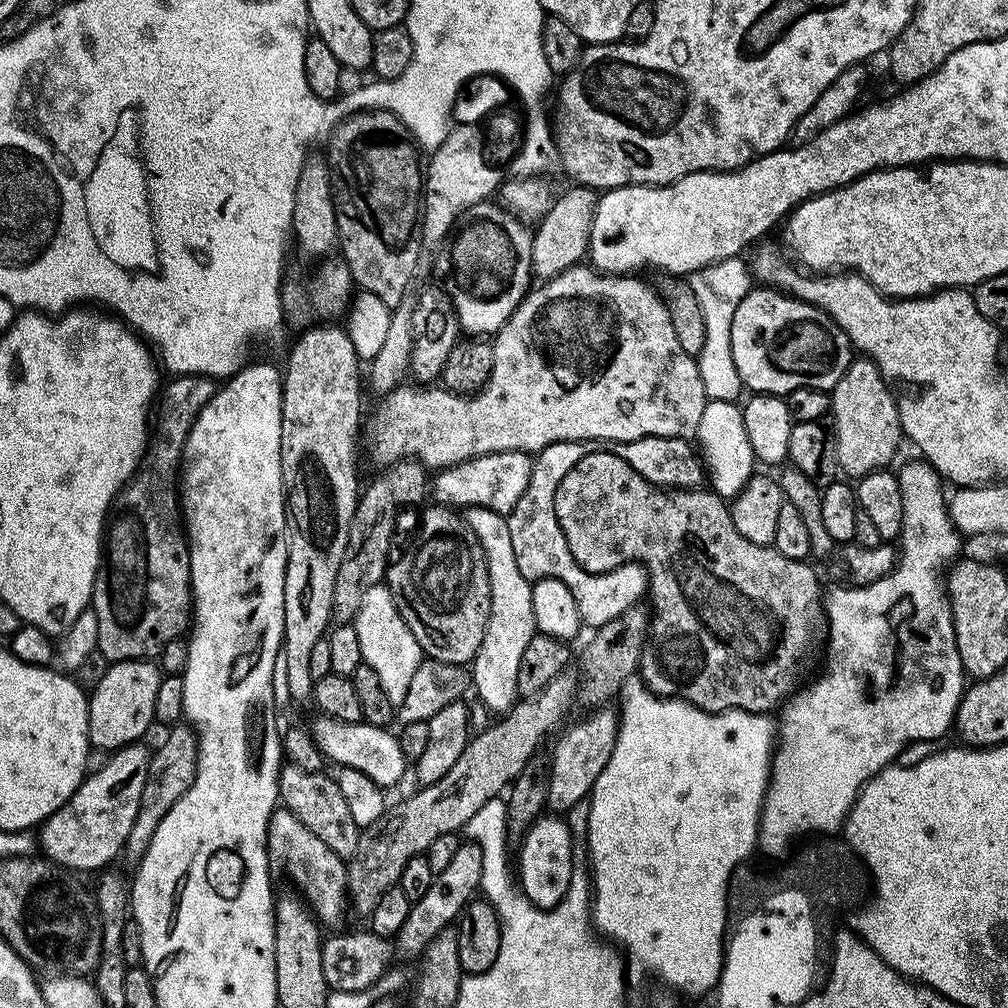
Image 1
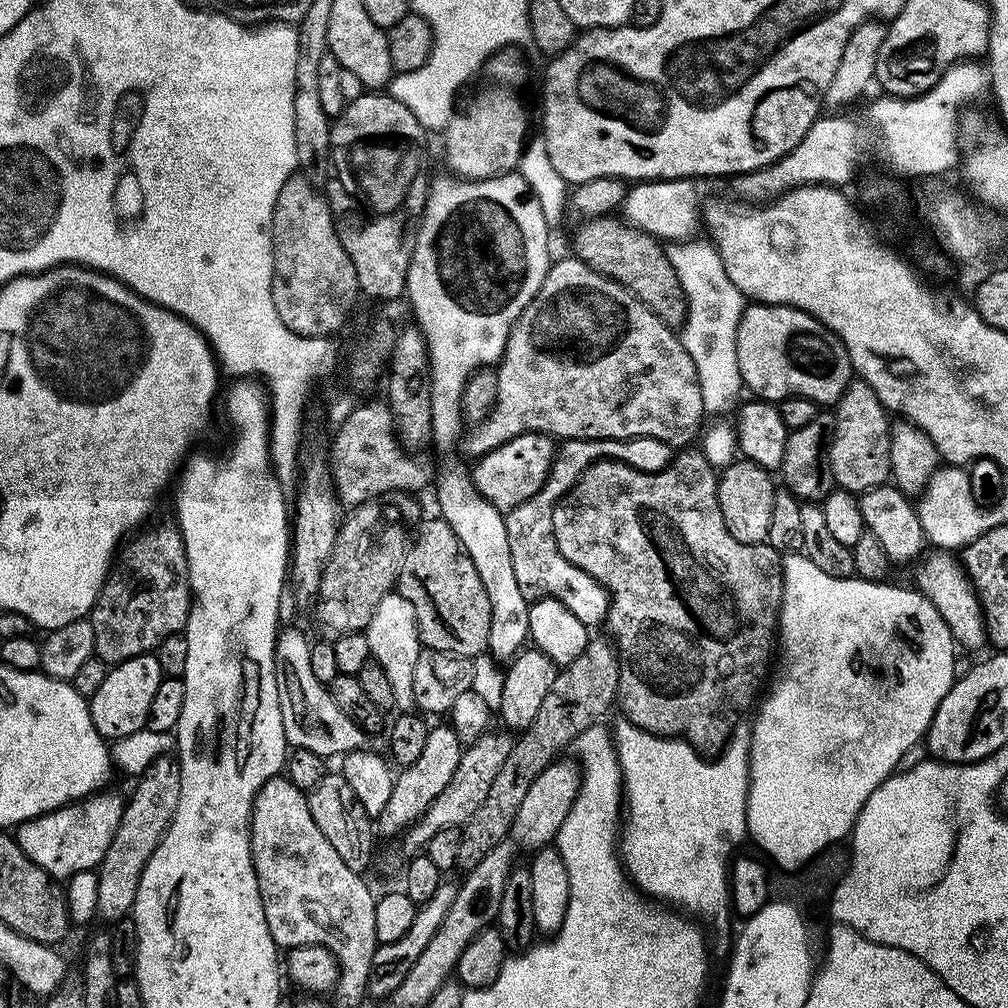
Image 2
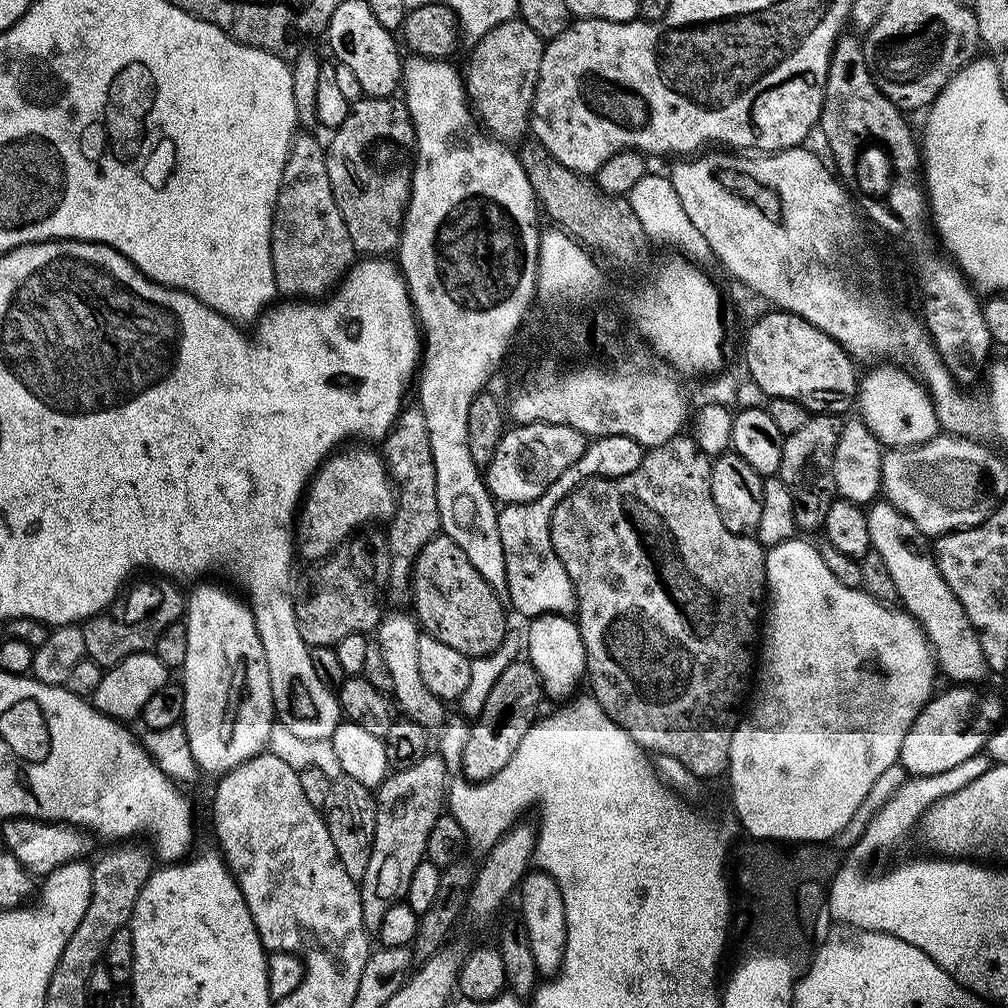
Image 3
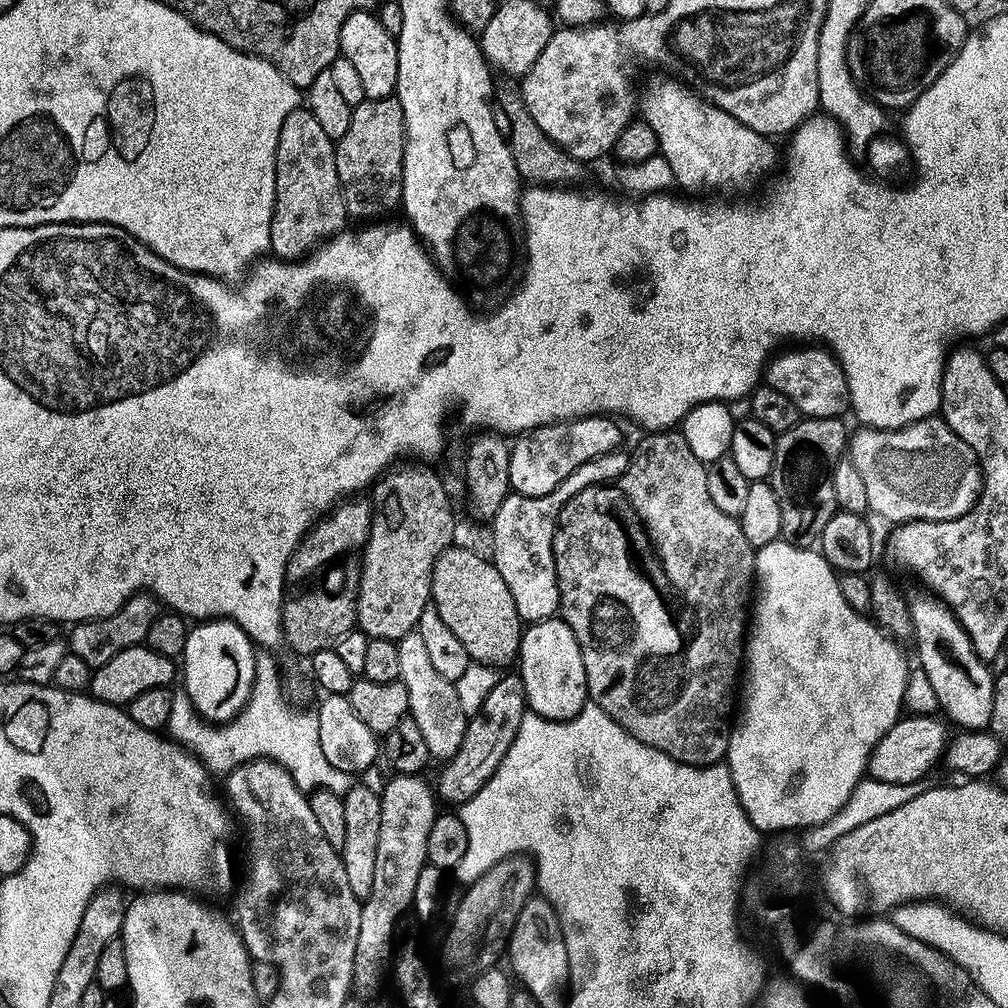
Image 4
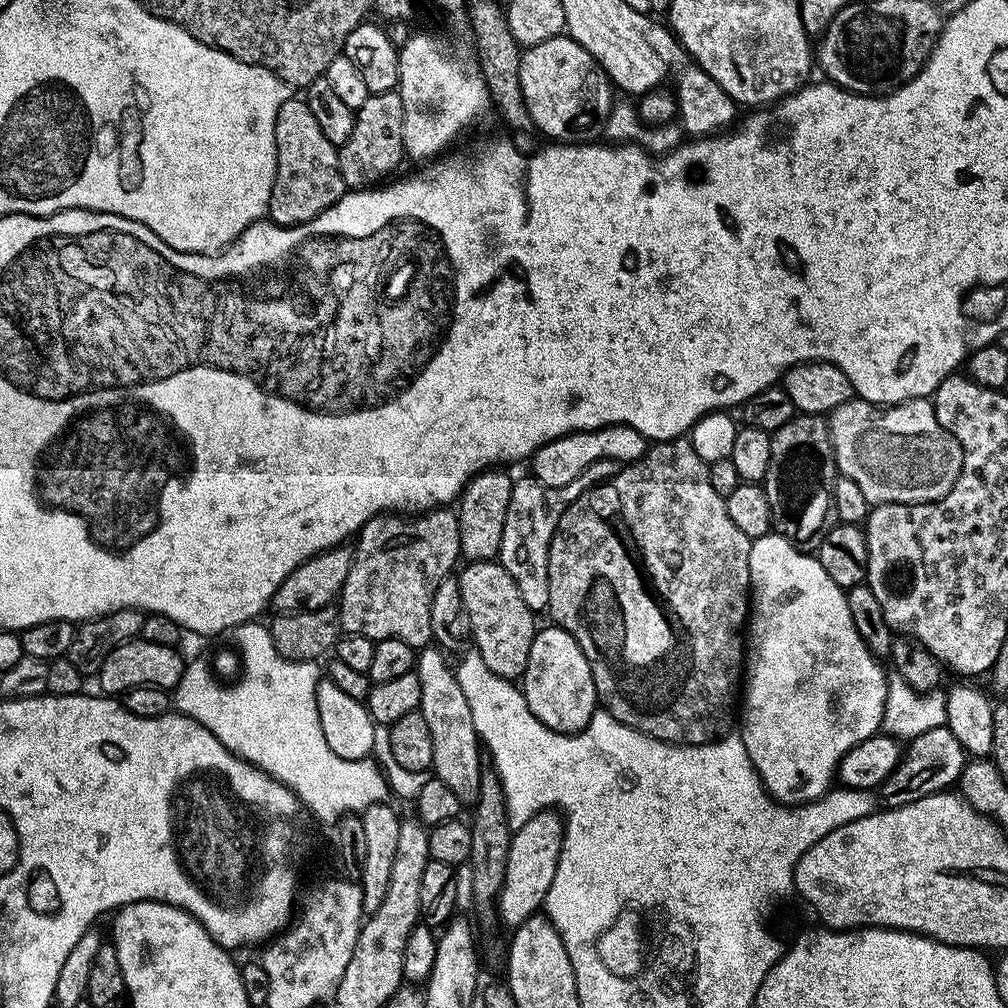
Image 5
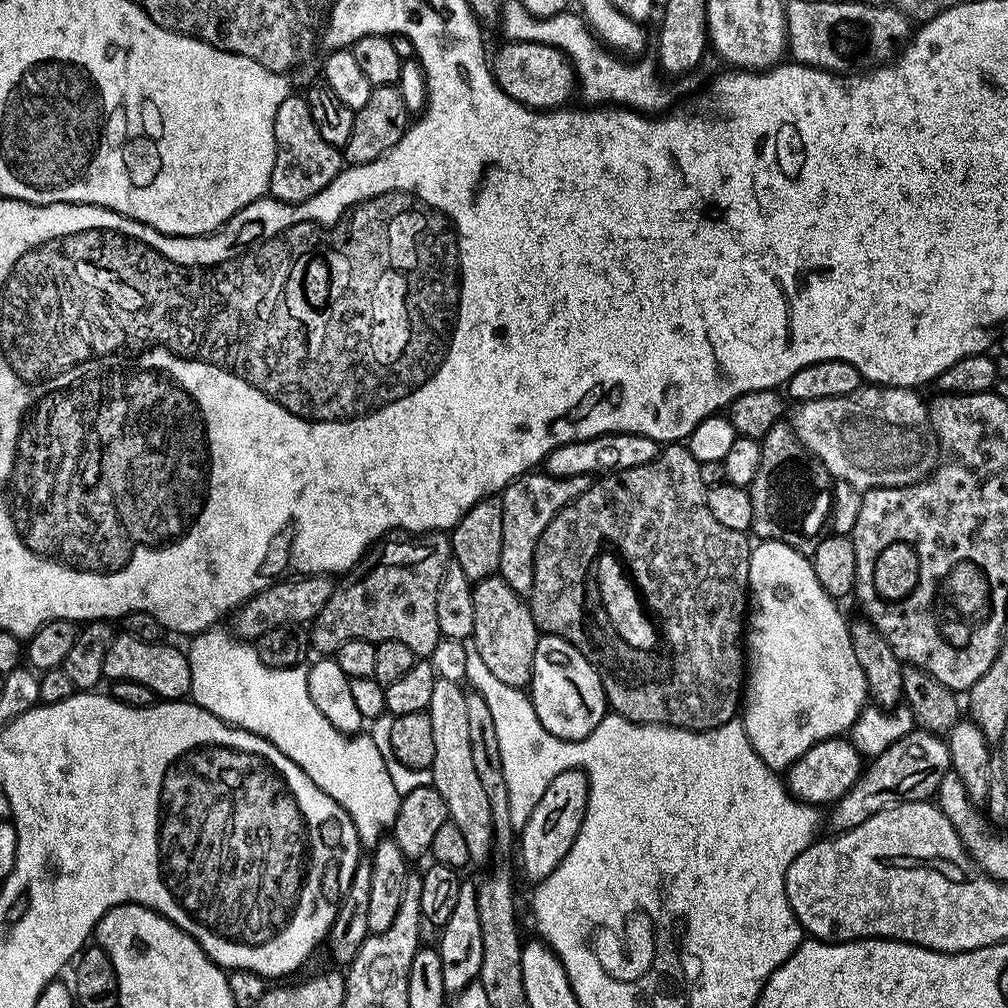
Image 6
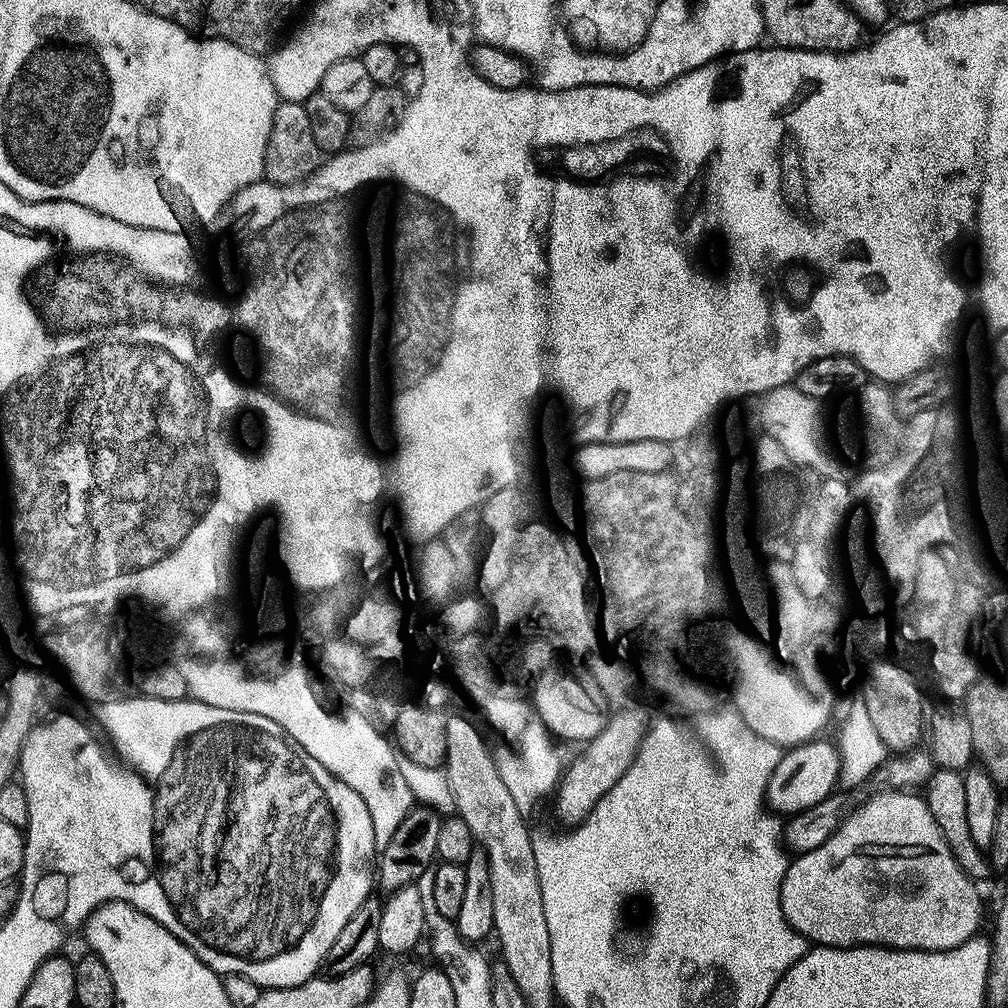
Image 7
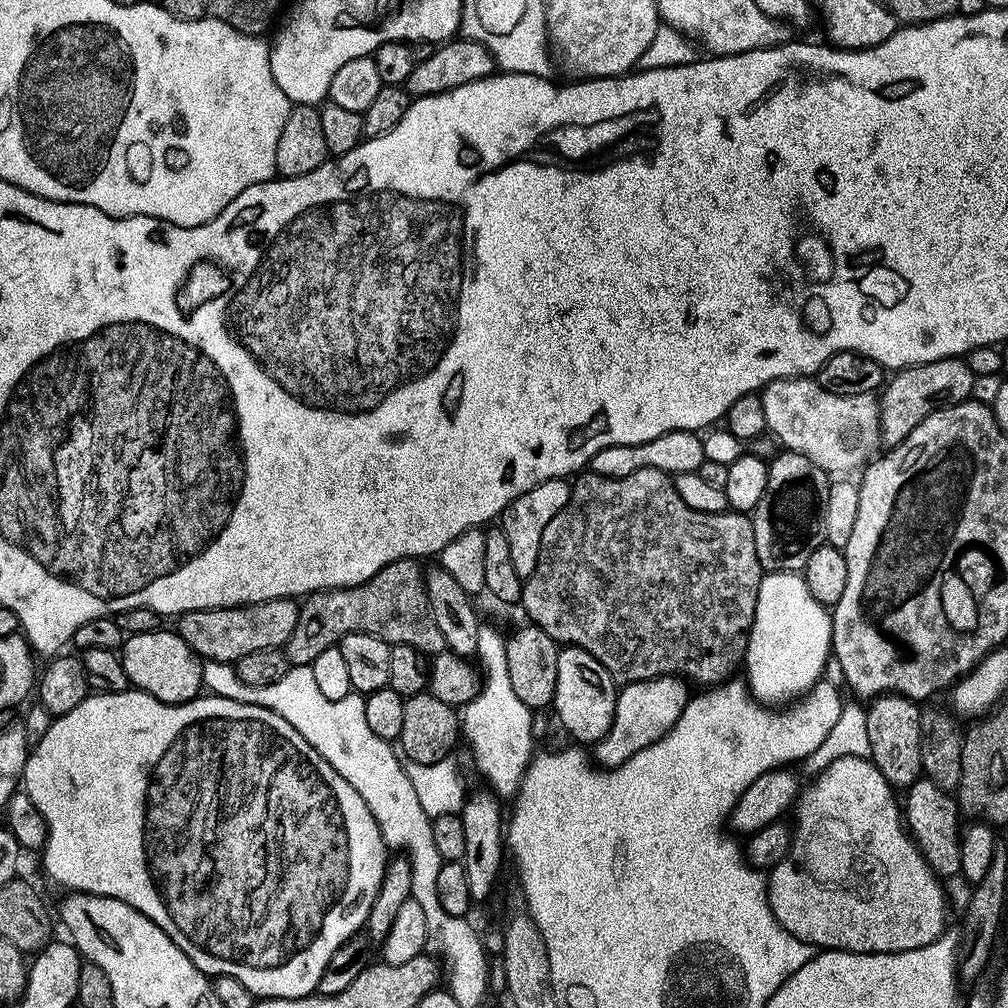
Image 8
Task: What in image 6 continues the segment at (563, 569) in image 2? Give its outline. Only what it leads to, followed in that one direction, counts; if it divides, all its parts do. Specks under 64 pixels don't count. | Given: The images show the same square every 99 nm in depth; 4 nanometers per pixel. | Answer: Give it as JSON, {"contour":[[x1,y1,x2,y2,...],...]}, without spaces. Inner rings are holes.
{"contour":[[533,470,512,481,499,497,502,506,502,558,499,579,504,580,522,598,527,597,534,586,534,554,538,538,550,526,552,519,566,505,579,501,580,495,592,484,593,477,550,476,547,471]]}

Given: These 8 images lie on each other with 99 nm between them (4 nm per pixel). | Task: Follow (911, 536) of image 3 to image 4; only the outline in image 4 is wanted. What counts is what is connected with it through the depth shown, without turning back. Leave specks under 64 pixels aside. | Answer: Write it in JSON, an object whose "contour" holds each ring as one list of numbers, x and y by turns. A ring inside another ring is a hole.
{"contour":[[923,595,911,601,914,646,920,655,918,668,925,672,934,686,939,711,953,725,956,723,957,729,987,729,993,709,994,672,988,669,991,667,976,653,966,630,958,622,955,614,935,596]]}

